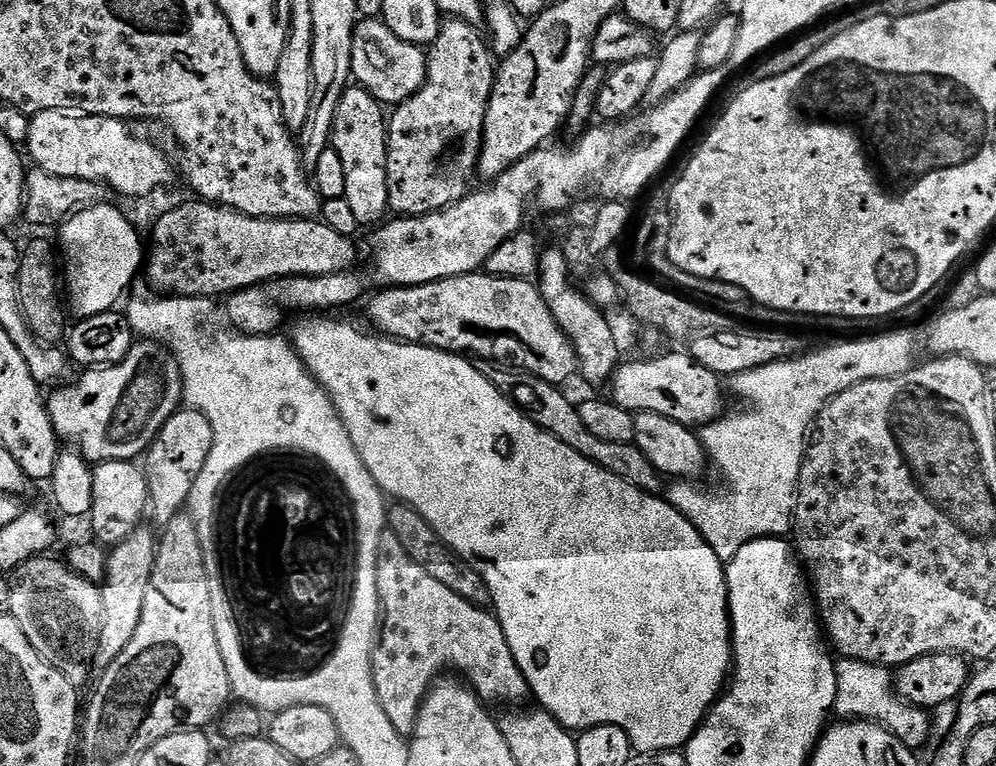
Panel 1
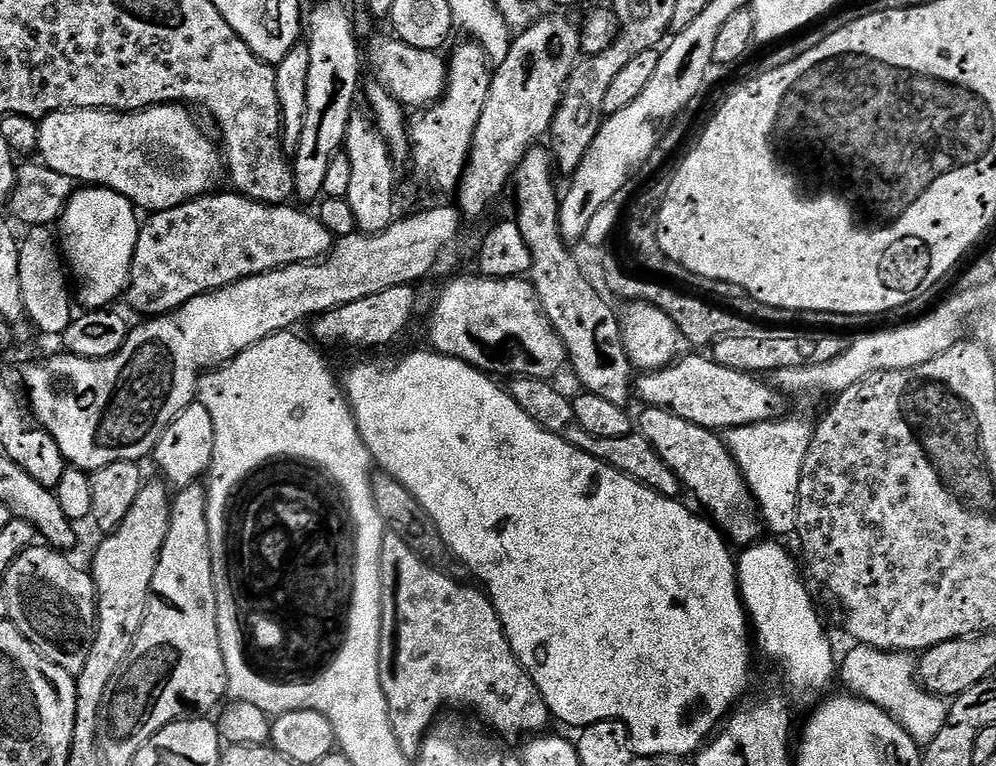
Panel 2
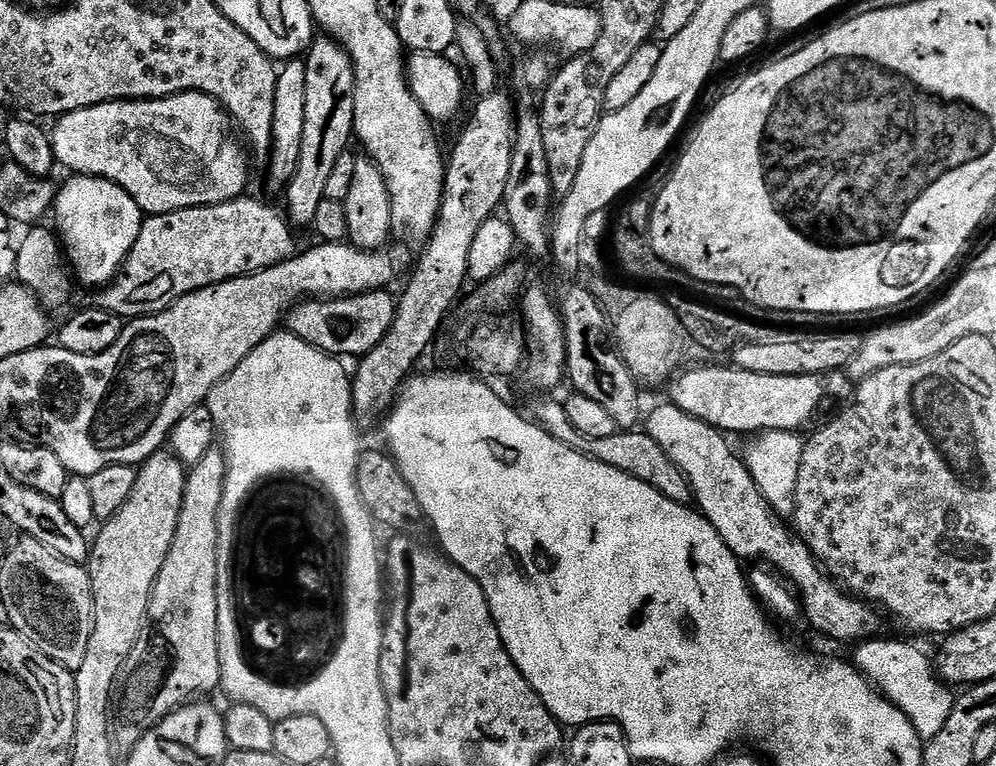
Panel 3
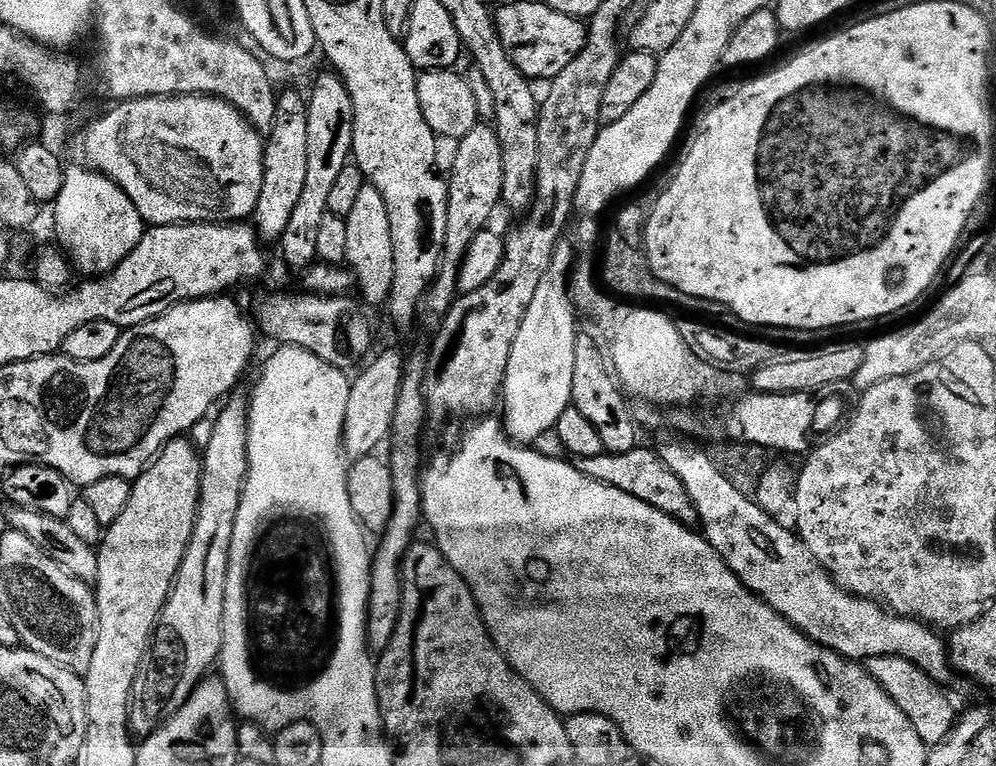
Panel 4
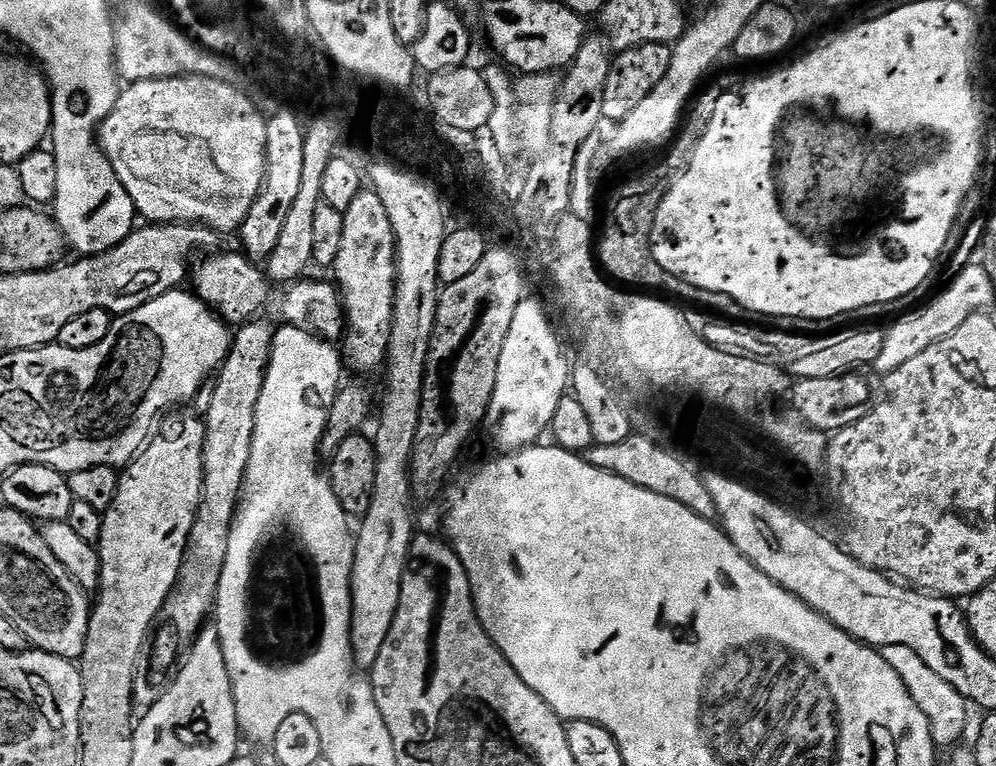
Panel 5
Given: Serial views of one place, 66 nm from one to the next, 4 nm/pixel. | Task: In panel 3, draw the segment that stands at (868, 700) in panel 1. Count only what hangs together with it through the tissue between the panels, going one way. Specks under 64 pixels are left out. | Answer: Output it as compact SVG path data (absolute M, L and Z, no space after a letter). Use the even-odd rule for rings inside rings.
M868 638L855 645L856 667L895 708L910 718L921 741L932 740L934 734L946 726L946 718L950 718L954 703L953 689L937 676L933 661L922 649L904 640L876 639Z

